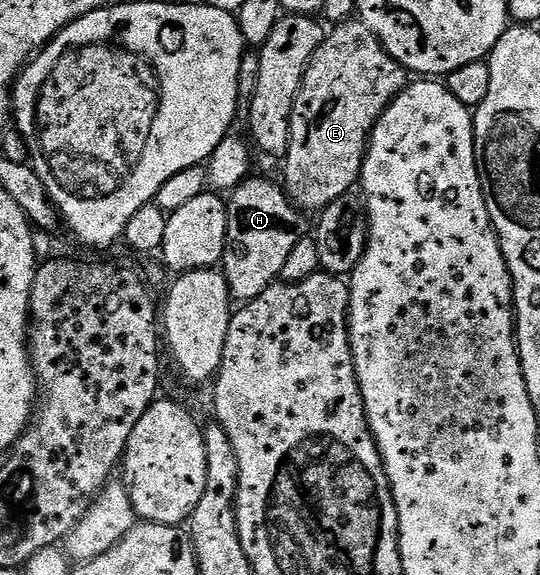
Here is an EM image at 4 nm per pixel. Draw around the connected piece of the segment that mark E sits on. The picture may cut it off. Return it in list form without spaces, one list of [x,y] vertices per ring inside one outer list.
[[[361,20],[340,22],[332,30],[335,31],[332,34],[330,31],[317,48],[297,92],[297,100],[291,113],[291,139],[286,159],[282,163],[282,185],[288,198],[303,212],[321,212],[326,206],[333,204],[333,200],[356,189],[363,173],[371,129],[409,81],[408,71],[403,69],[396,58],[389,56],[376,34]]]

